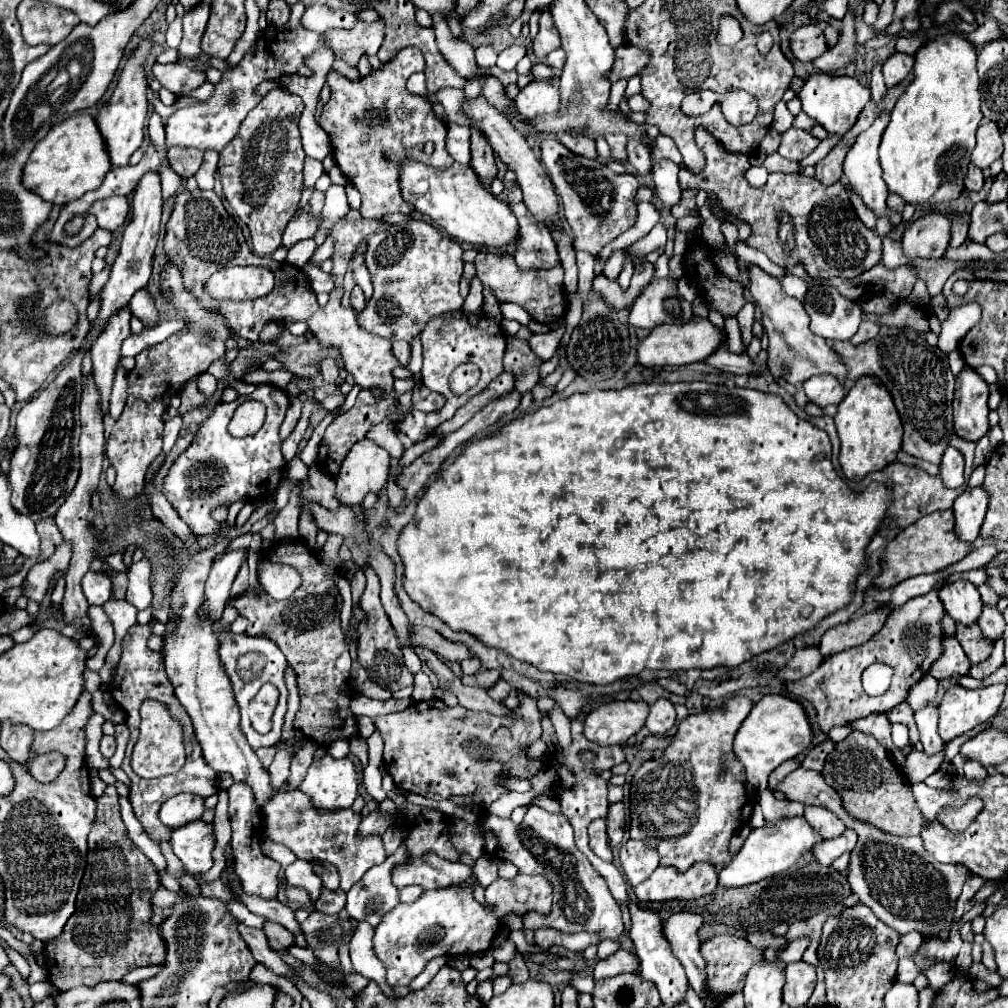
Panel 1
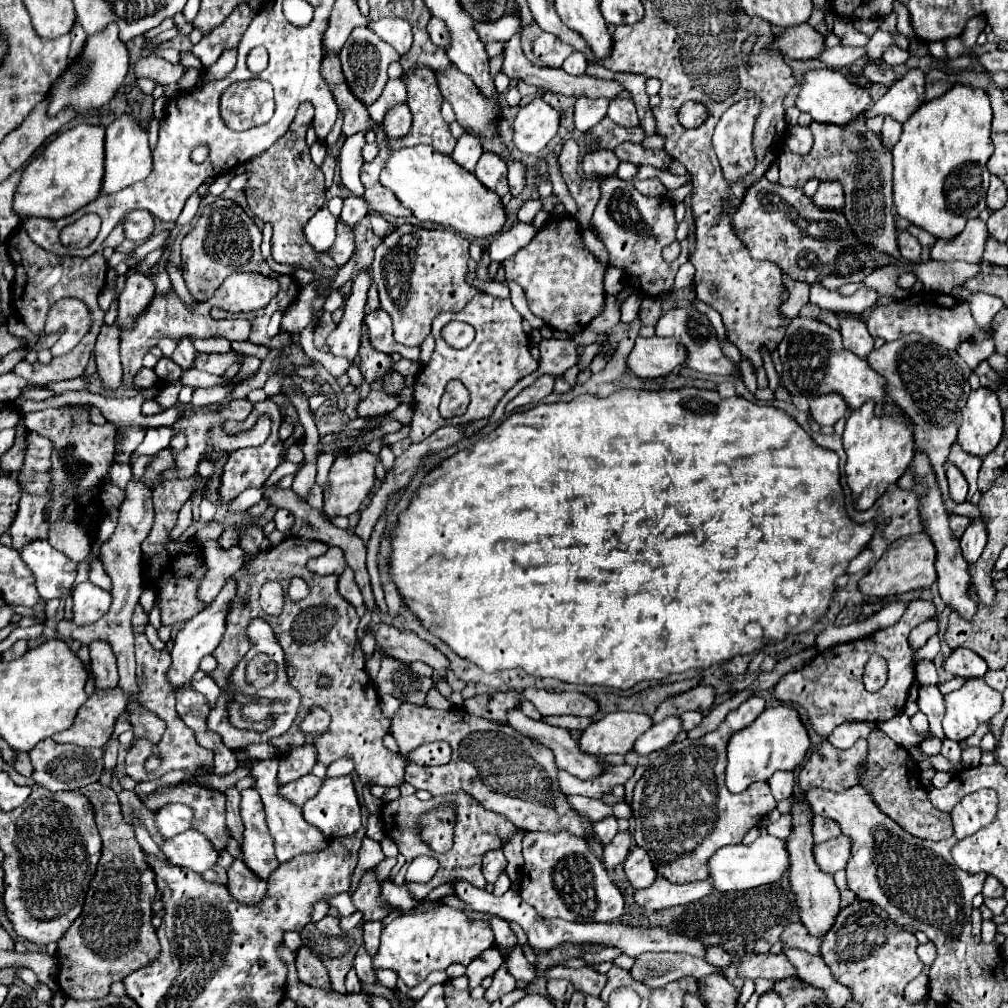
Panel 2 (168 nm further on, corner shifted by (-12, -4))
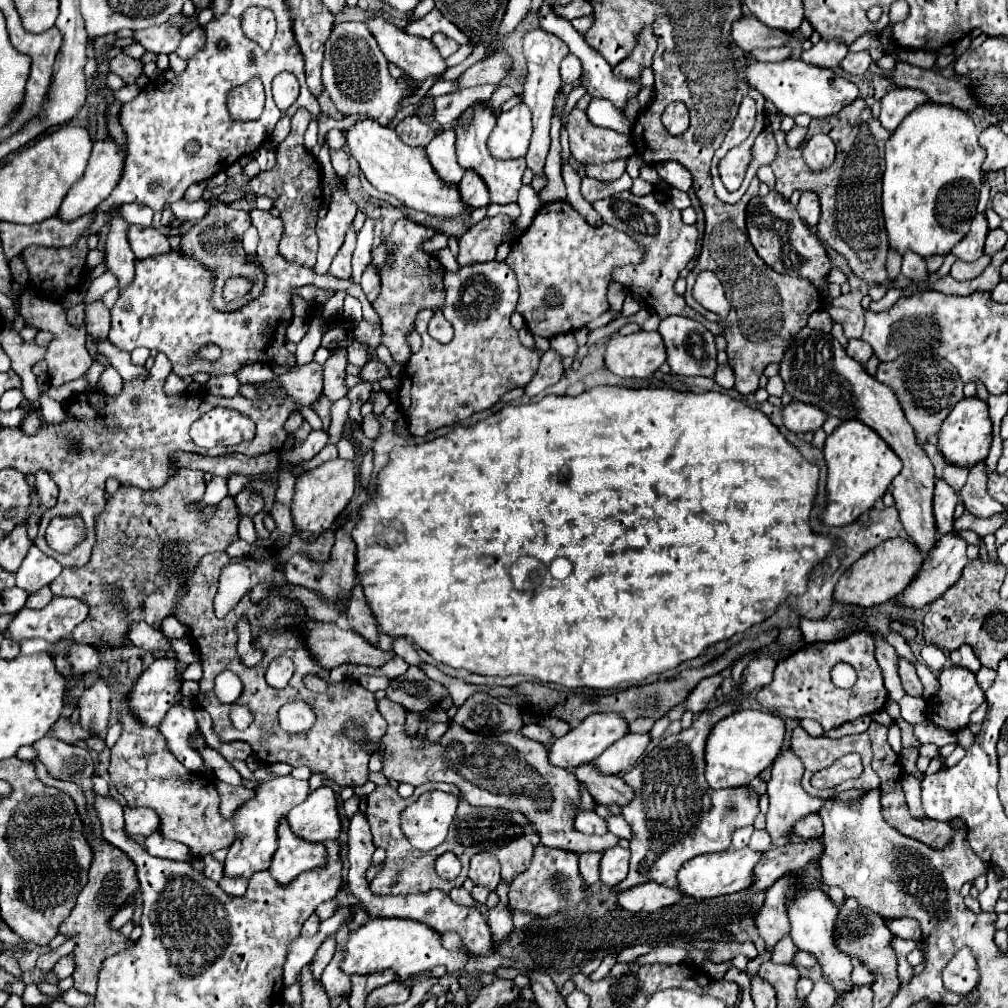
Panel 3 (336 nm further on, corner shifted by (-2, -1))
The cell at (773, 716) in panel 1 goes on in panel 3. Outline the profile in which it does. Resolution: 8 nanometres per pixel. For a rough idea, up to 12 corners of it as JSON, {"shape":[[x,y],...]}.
{"shape":[[738,710],[706,742],[706,780],[750,784],[782,752],[786,726]]}

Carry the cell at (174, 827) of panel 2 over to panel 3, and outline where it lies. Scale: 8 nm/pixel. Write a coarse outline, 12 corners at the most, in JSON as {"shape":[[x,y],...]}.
{"shape":[[124,808],[126,830],[146,838],[160,830],[160,818],[148,808]]}

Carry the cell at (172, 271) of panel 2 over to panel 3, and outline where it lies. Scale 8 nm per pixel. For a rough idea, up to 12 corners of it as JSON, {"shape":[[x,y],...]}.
{"shape":[[130,224],[126,236],[138,260],[172,250],[152,226]]}

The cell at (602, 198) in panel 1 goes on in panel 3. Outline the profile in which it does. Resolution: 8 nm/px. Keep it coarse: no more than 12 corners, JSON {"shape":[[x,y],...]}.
{"shape":[[624,190],[592,204],[602,222],[644,246],[612,280],[654,308],[722,334],[674,292],[696,256],[696,226],[670,196]]}

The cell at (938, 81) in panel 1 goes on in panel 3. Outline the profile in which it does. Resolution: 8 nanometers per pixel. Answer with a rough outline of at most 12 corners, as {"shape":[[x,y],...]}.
{"shape":[[926,102],[886,142],[890,246],[948,254],[976,216],[974,120]]}

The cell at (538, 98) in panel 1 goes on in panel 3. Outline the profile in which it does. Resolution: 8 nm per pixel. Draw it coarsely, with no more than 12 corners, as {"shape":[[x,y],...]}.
{"shape":[[524,102],[498,116],[488,140],[496,158],[526,156],[532,112]]}

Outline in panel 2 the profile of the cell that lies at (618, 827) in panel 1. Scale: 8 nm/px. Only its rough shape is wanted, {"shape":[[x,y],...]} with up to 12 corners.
{"shape":[[618,833],[604,845],[604,867],[614,871],[630,853],[632,835]]}

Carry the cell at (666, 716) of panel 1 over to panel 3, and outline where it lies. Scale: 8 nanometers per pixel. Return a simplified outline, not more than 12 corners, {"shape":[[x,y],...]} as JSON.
{"shape":[[630,732],[596,758],[604,774],[624,772],[650,744],[650,732]]}

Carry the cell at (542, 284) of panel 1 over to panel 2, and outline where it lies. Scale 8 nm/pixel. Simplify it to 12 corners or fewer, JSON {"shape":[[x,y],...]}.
{"shape":[[572,215],[502,265],[530,311],[576,335],[604,311],[604,273]]}

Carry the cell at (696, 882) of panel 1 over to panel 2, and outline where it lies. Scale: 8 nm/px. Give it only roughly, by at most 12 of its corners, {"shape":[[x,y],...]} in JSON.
{"shape":[[658,877],[634,891],[650,911],[686,905],[710,893],[710,881],[674,885]]}

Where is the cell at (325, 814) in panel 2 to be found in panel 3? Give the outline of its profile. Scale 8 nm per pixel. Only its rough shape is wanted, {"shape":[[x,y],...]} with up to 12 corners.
{"shape":[[330,786],[310,792],[286,814],[308,842],[334,840],[342,830]]}

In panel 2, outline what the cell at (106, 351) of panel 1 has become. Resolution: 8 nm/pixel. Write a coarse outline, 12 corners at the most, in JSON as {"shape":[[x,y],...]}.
{"shape":[[128,269],[120,293],[120,329],[134,325],[156,289],[148,275]]}

